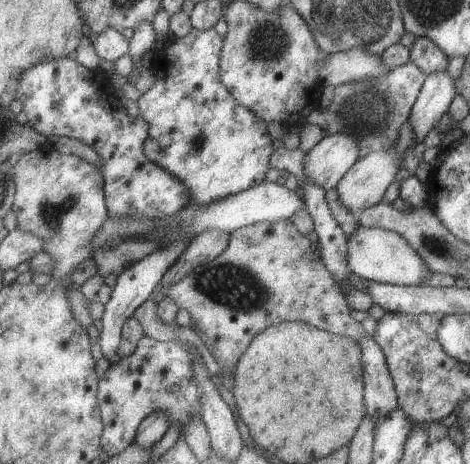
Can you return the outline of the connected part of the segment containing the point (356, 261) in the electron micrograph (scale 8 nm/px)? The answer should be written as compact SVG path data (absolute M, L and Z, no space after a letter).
M363 227L348 238L348 267L367 281L396 286L419 286L431 278L432 272L409 242L395 231L379 227Z

